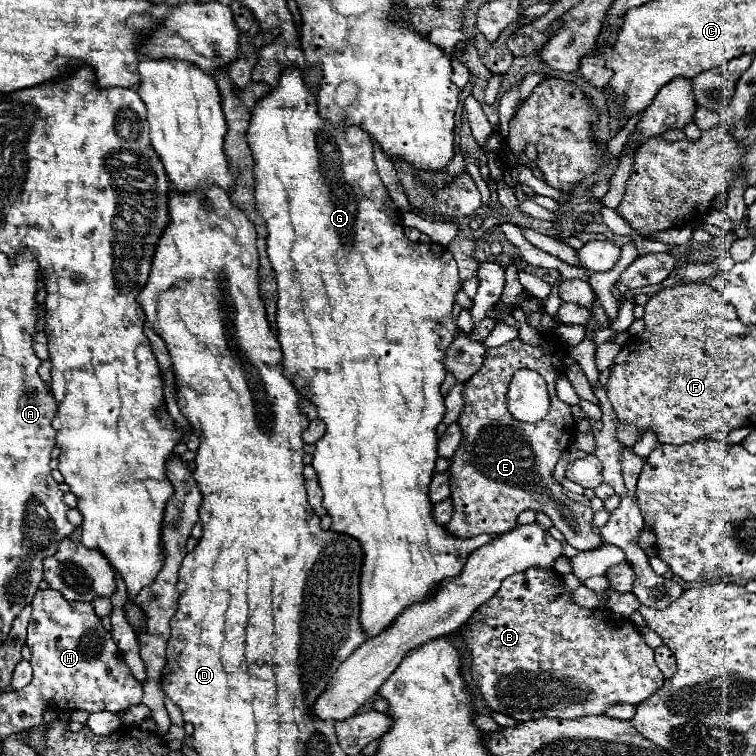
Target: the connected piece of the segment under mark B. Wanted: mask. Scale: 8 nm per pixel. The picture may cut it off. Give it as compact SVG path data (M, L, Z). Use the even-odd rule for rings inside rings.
M529 567L509 575L501 589L475 609L459 635L471 651L471 677L489 709L505 713L515 721L581 715L603 715L615 703L639 705L655 693L665 677L655 663L655 651L645 643L637 625L611 609L587 609L571 599L573 591L563 585L553 569Z

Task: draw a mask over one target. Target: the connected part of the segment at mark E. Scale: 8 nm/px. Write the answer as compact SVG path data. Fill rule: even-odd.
M541 333L539 345L523 343L517 337L501 347L487 349L481 369L465 383L465 407L459 415L463 439L449 467L455 513L445 531L453 537L469 539L481 533L507 533L515 527L521 511L533 509L547 514L571 547L587 551L601 543L599 529L591 527L593 511L589 499L570 493L553 477L561 453L575 435L571 405L563 403L555 391L565 359L567 345L559 343L557 335ZM547 385L551 389L551 409Z

